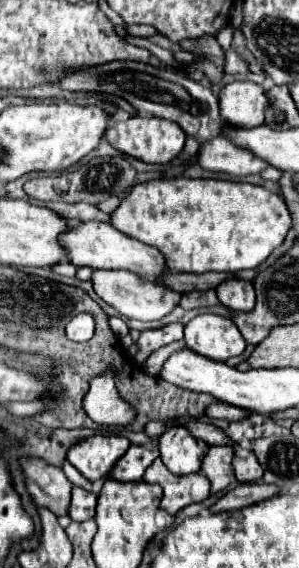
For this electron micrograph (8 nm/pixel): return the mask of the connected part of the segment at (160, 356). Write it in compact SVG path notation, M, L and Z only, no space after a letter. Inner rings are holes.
M178 341L178 343L172 343L172 345L166 345L166 347L162 347L162 349L158 349L158 351L154 351L148 359L146 359L146 363L144 363L144 367L146 367L146 371L150 371L150 373L160 373L162 371L162 365L164 365L164 361L172 355L172 353L176 353L176 351L182 351L186 345L184 345L184 341Z

